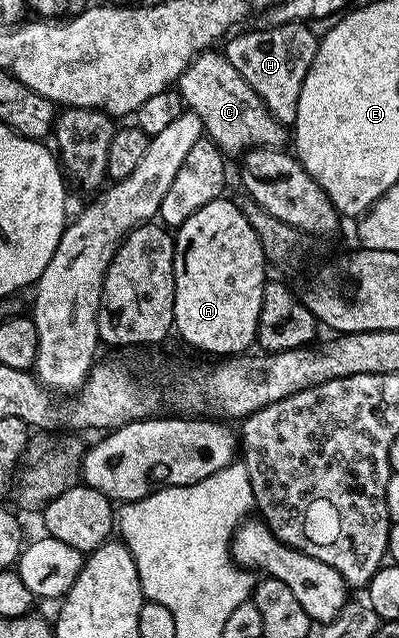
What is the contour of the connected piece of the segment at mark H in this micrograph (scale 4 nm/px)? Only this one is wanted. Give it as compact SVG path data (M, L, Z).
M282 23L278 27L262 25L259 31L246 31L243 35L237 35L224 47L226 59L232 61L244 81L252 85L252 89L262 98L268 113L272 113L276 121L283 125L293 125L298 112L300 89L316 57L319 36L312 34L306 23Z

